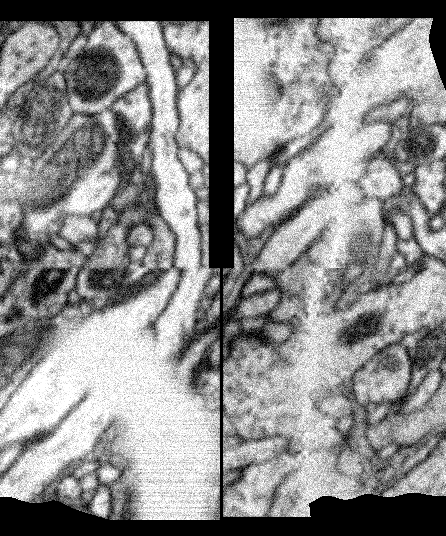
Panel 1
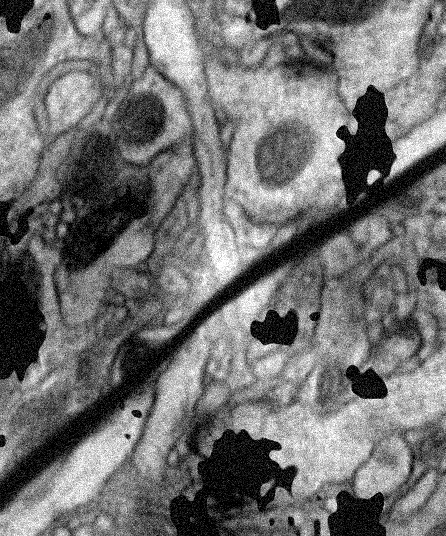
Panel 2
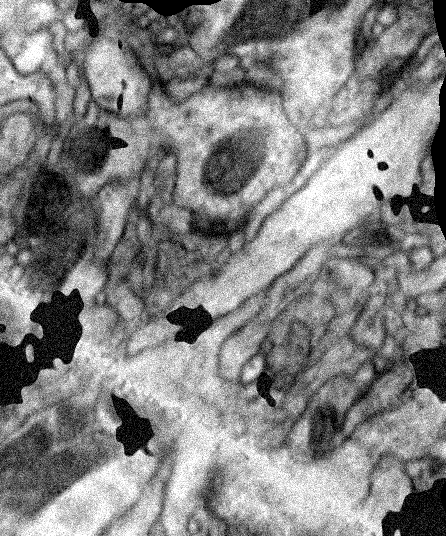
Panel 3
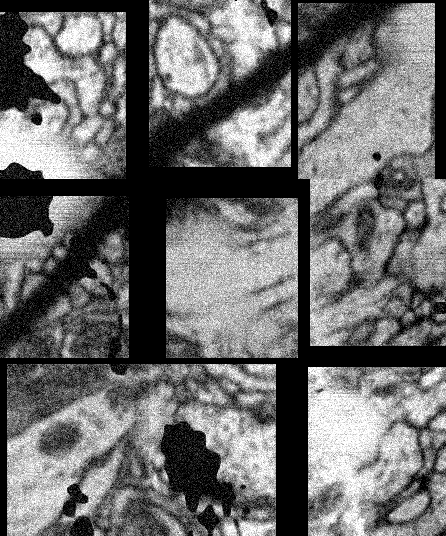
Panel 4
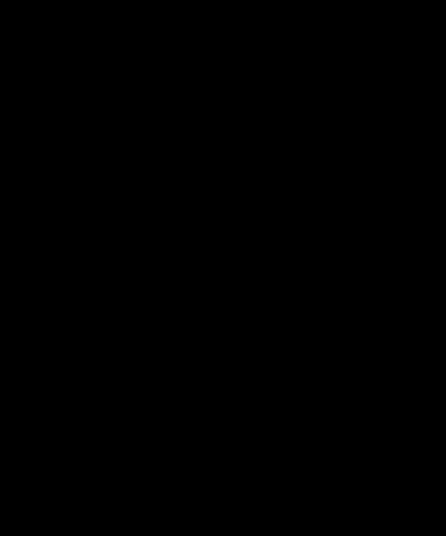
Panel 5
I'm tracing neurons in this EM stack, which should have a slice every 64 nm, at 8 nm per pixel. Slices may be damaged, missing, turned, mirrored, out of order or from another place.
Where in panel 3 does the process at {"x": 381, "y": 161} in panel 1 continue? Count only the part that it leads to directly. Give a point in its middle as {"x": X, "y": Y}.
{"x": 344, "y": 289}

